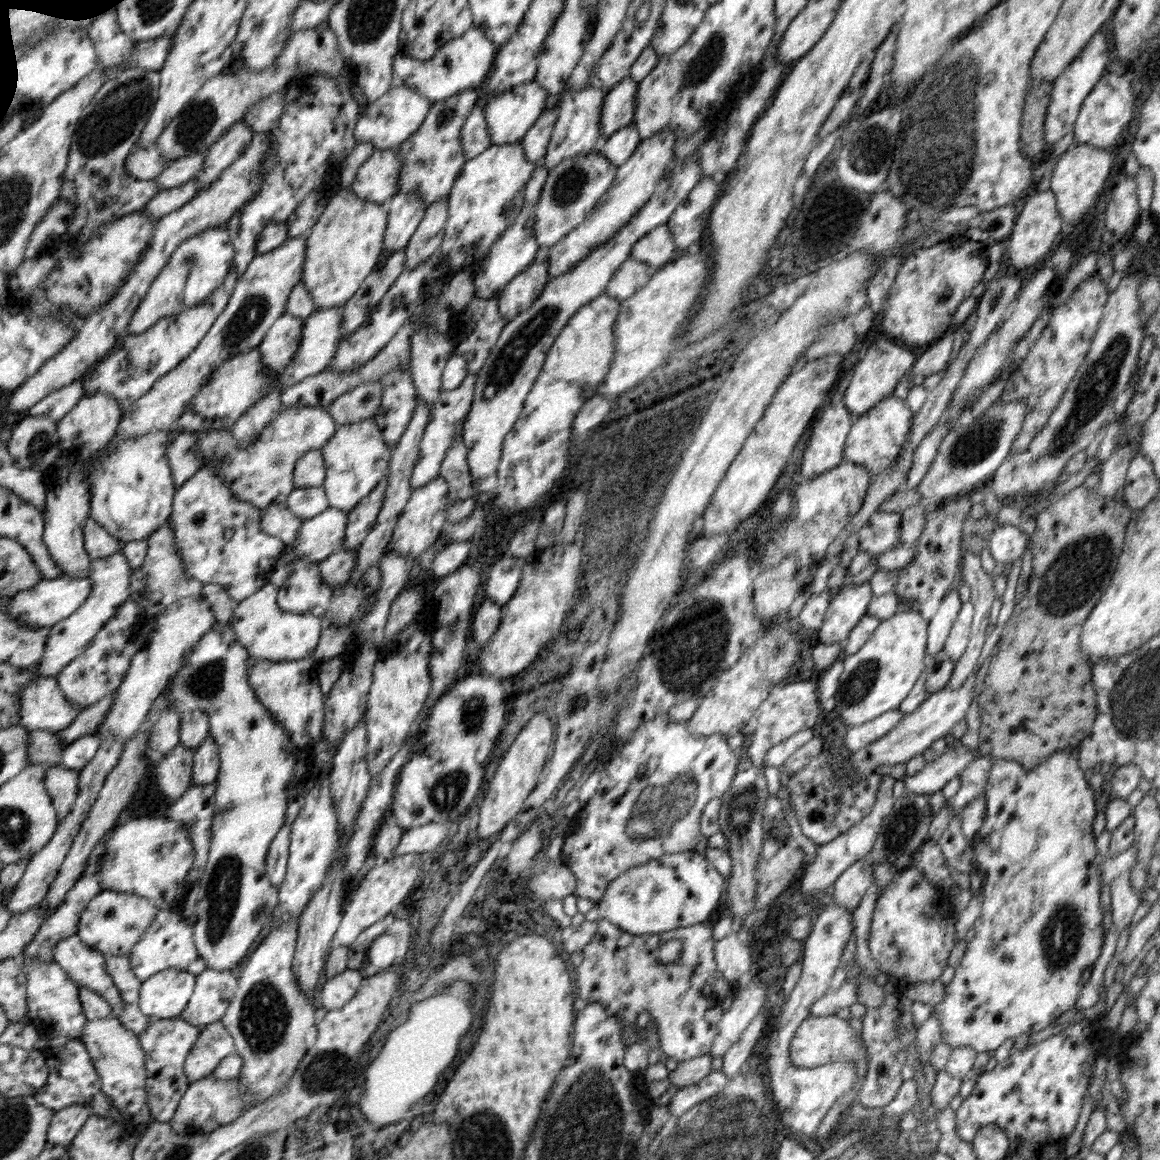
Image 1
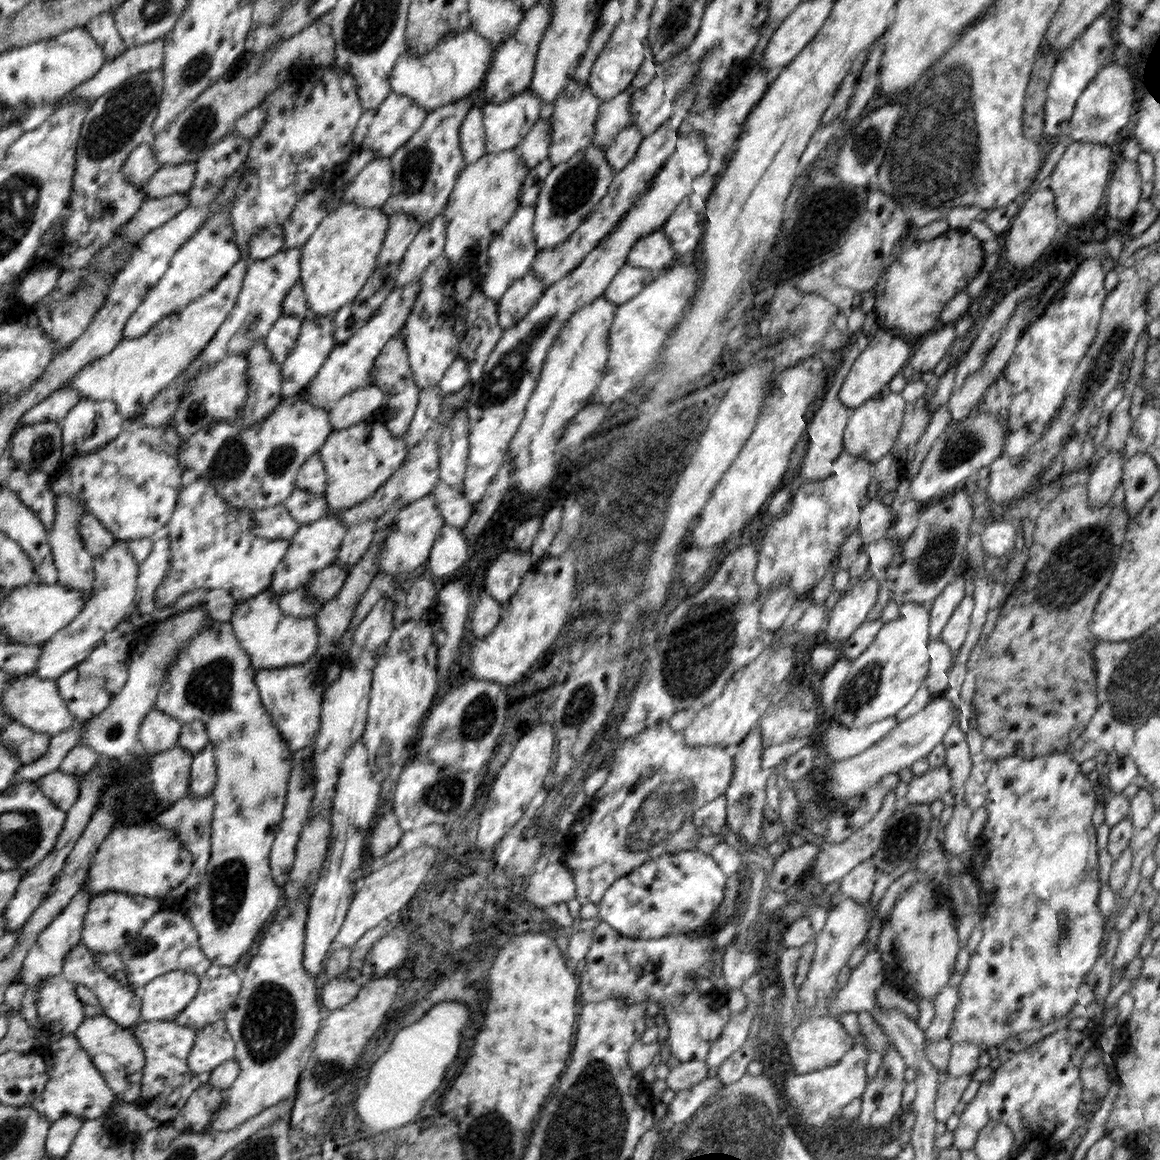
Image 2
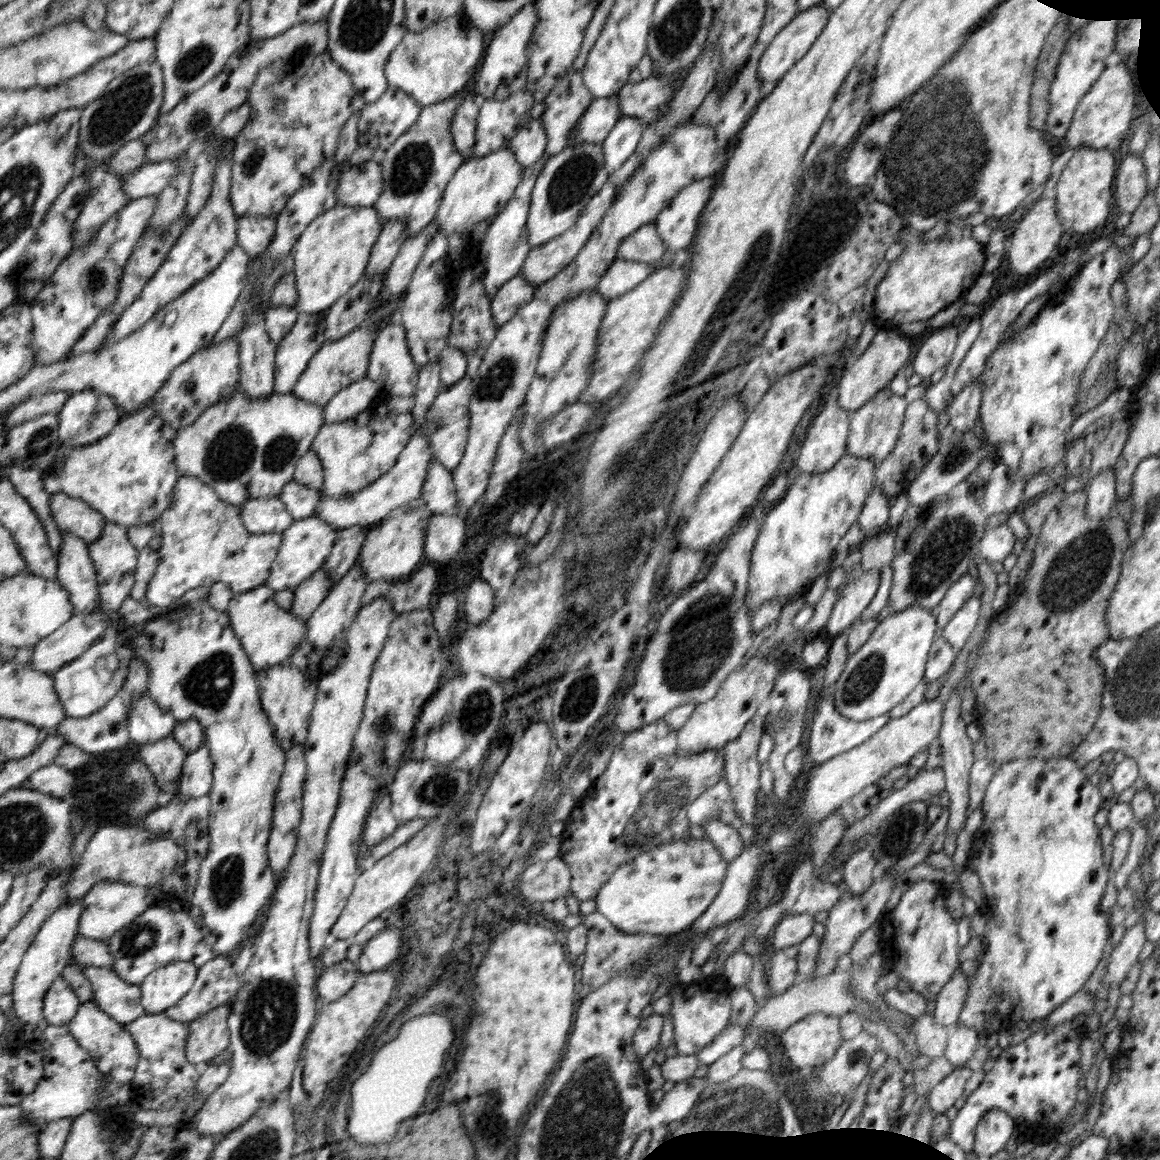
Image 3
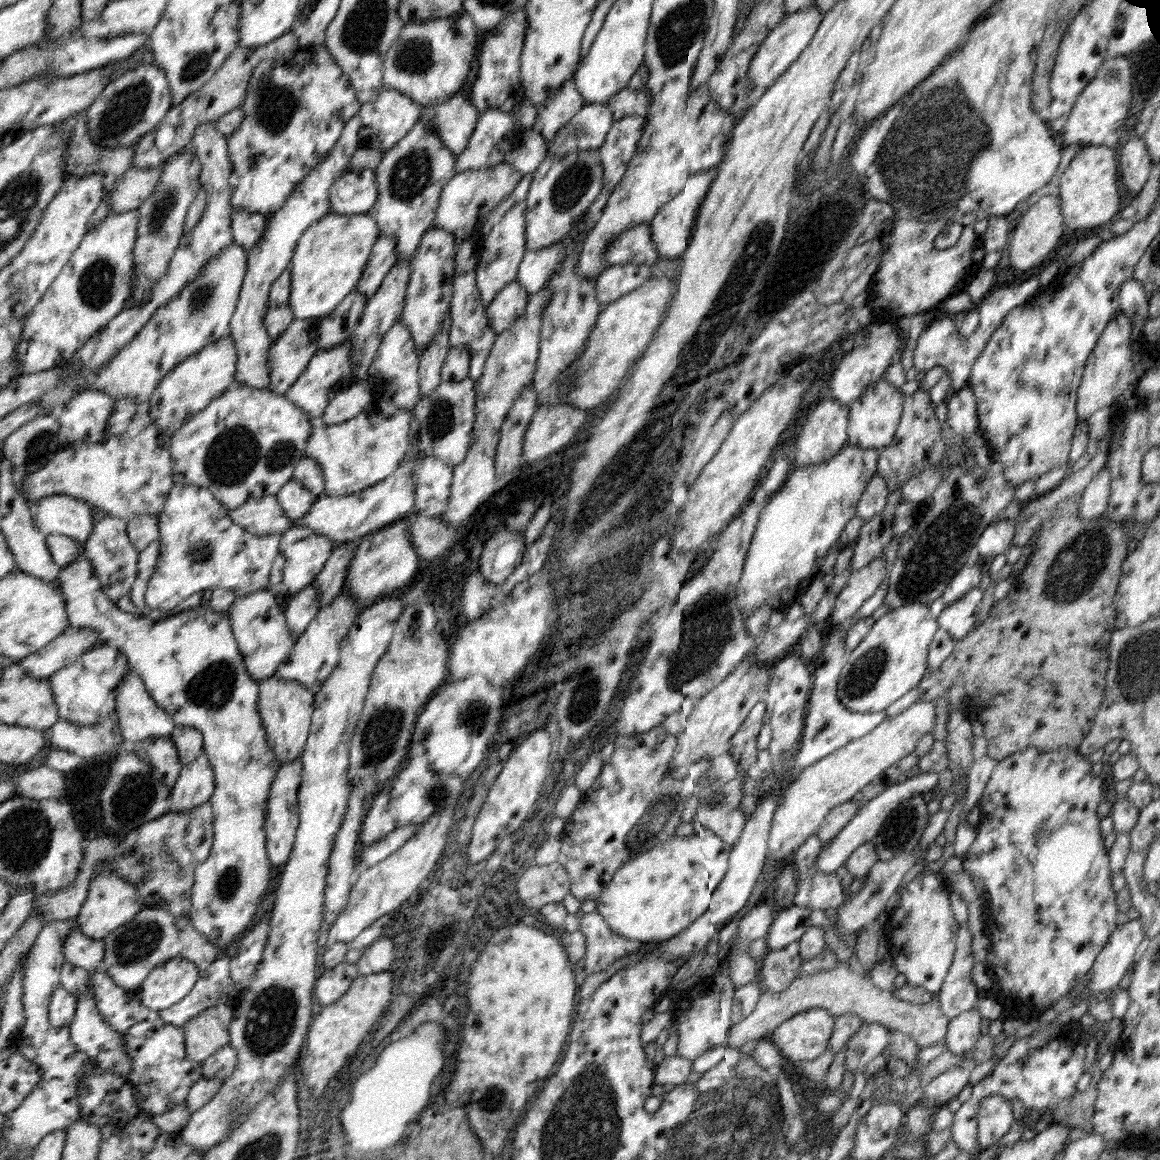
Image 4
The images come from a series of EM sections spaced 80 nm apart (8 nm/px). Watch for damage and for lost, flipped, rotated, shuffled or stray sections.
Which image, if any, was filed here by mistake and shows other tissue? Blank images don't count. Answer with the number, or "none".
none

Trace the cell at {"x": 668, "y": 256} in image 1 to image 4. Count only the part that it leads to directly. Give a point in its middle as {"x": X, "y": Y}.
{"x": 635, "y": 246}

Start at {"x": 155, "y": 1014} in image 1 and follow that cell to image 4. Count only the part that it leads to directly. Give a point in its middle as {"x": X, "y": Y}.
{"x": 168, "y": 984}

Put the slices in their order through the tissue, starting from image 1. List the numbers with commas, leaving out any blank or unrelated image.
1, 2, 3, 4

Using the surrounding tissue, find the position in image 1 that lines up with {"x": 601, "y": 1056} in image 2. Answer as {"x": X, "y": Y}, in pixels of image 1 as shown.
{"x": 599, "y": 1051}

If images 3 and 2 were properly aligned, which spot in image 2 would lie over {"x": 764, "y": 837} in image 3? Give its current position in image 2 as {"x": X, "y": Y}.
{"x": 766, "y": 842}

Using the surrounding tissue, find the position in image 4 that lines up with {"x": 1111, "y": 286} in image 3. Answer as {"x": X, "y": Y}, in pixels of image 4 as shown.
{"x": 1111, "y": 281}

